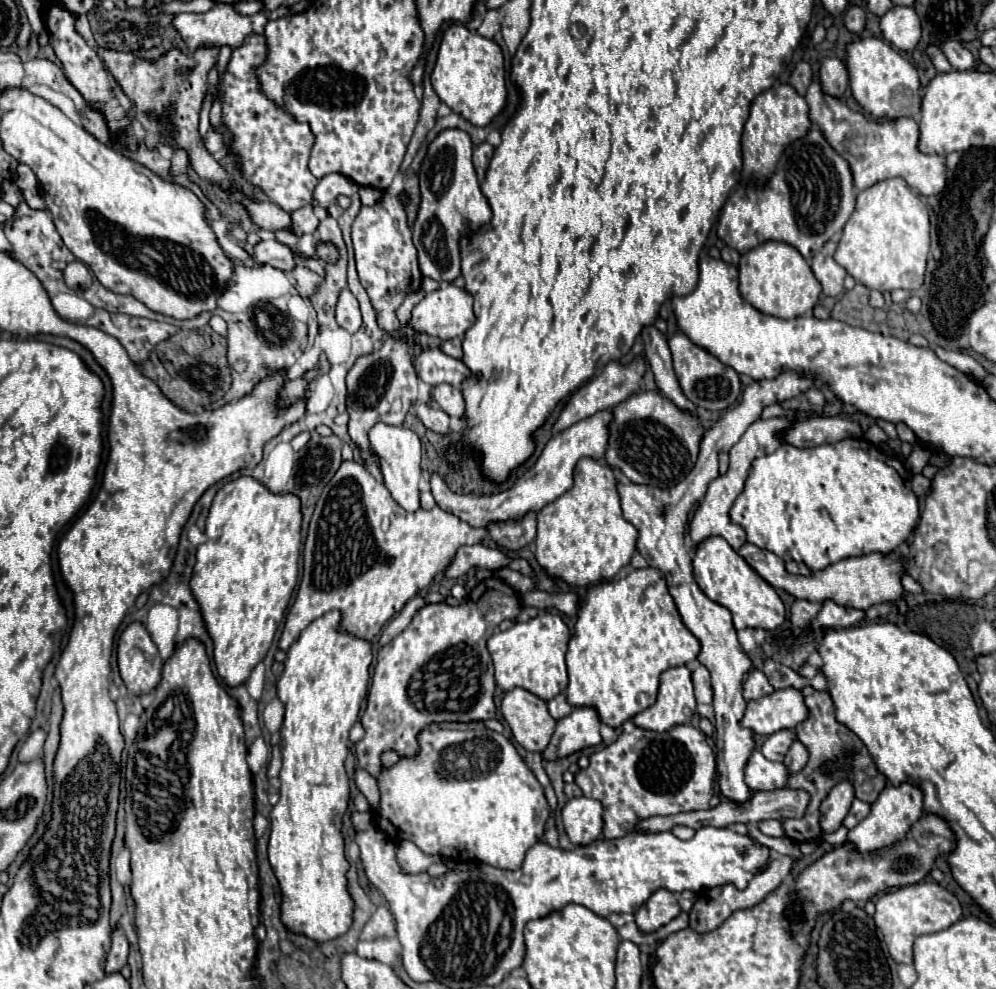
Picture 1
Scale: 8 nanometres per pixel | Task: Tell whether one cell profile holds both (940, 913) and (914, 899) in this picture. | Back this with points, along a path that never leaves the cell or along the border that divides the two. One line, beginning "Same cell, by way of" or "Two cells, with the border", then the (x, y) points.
Same cell, by way of (931, 915)

